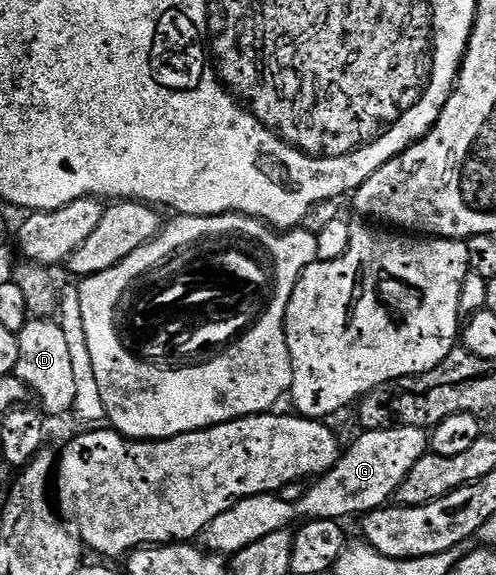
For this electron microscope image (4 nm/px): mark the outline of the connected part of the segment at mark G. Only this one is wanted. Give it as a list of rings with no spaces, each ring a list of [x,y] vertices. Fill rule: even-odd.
[[[418,426],[379,431],[365,430],[360,434],[351,448],[342,453],[332,469],[318,477],[300,499],[287,503],[272,493],[240,500],[206,527],[201,535],[202,545],[210,553],[221,552],[227,556],[234,556],[251,543],[281,529],[290,529],[310,521],[337,522],[347,516],[363,516],[372,510],[383,508],[396,490],[398,493],[404,485],[405,478],[414,468],[414,464],[426,455],[427,434]]]

